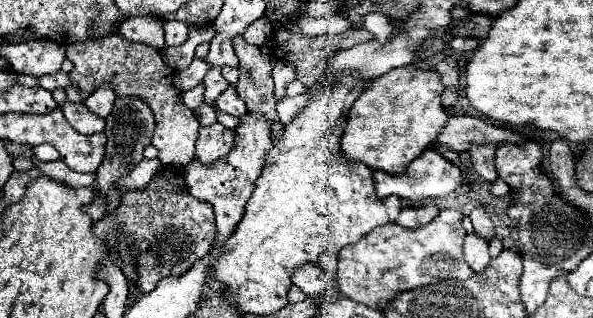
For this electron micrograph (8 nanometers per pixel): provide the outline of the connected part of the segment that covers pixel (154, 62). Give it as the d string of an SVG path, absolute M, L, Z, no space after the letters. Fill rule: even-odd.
M120 35L86 39L80 43L72 43L66 47L66 57L74 63L70 71L70 81L80 89L80 95L86 99L96 87L102 83L110 83L114 87L117 97L135 96L142 97L152 107L156 129L152 135L152 145L160 151L158 159L166 165L184 167L194 159L194 141L198 137L198 121L190 109L184 107L180 93L176 93L172 85L174 71L162 59L160 49L154 49L146 43L134 43L122 39Z

